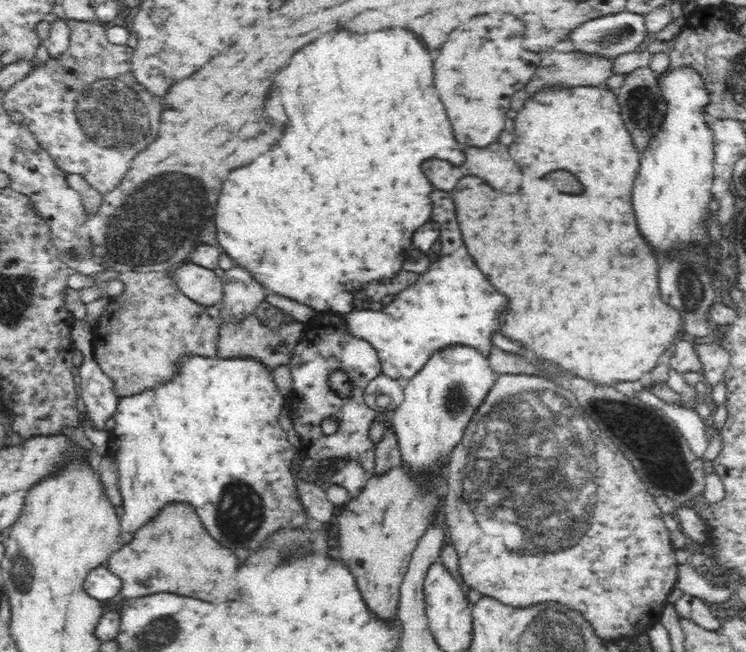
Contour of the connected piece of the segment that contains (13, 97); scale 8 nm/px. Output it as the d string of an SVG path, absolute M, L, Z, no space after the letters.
M66 20L71 36L68 48L57 57L49 57L39 64L22 80L13 84L4 94L4 109L8 114L21 112L24 115L22 125L32 131L40 147L46 149L54 163L65 173L82 175L92 187L106 192L114 188L114 180L106 180L100 172L104 170L128 170L128 160L116 148L102 148L92 144L86 132L82 132L78 118L74 114L76 94L82 92L88 84L104 78L122 78L124 82L132 80L130 58L134 49L126 45L114 45L107 39L106 27L99 21Z

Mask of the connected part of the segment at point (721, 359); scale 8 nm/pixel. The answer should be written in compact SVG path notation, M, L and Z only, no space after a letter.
M718 342L694 346L703 365L703 381L708 388L722 381L730 365L730 353Z

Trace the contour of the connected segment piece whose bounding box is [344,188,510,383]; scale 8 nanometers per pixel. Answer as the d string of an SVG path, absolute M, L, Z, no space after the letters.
M434 189L429 198L432 201L433 213L431 220L439 226L440 256L436 262L428 266L428 270L418 277L418 280L394 296L394 300L382 310L360 310L344 314L344 320L348 323L348 331L354 337L366 339L378 353L378 359L382 366L382 375L392 379L400 379L402 382L414 378L426 362L434 354L434 351L452 344L468 345L480 350L487 356L492 348L492 334L500 332L500 314L510 308L510 302L504 294L498 294L494 286L488 282L488 278L478 270L465 246L462 232L456 219L456 205L449 191Z

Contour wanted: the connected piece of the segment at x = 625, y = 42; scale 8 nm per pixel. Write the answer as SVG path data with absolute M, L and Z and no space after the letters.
M630 11L594 18L594 20L580 24L576 29L569 35L568 39L574 45L573 51L582 51L582 53L588 53L588 55L604 55L604 57L612 60L621 54L635 51L636 47L640 46L649 34L644 25L644 15Z

